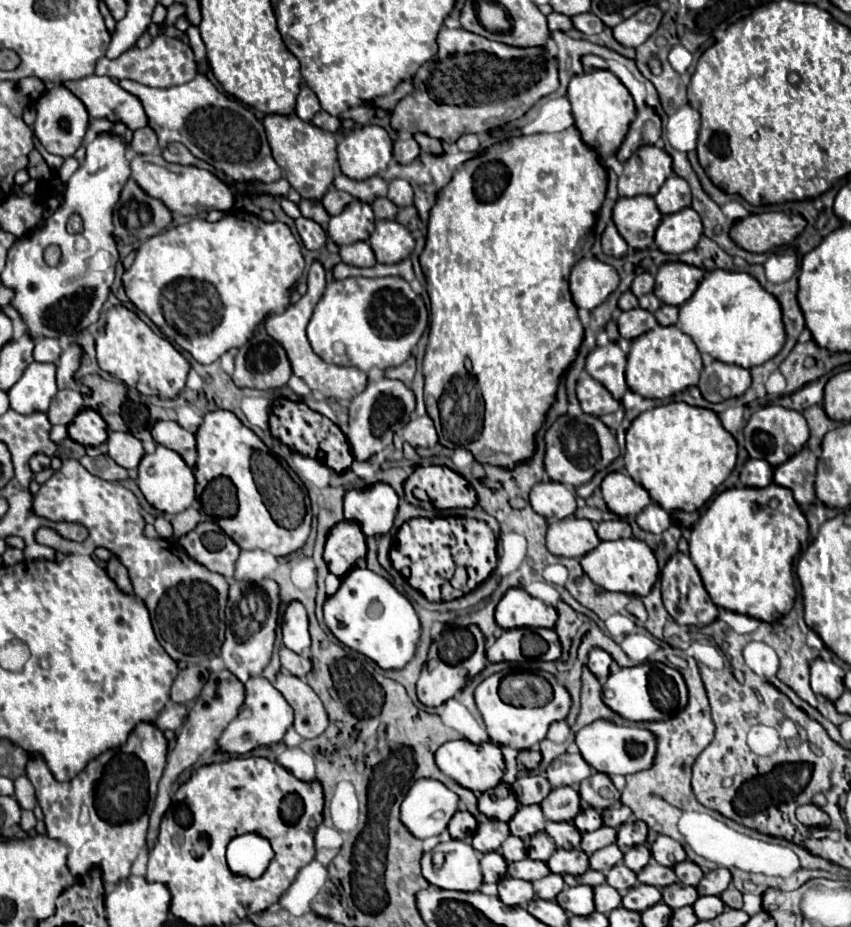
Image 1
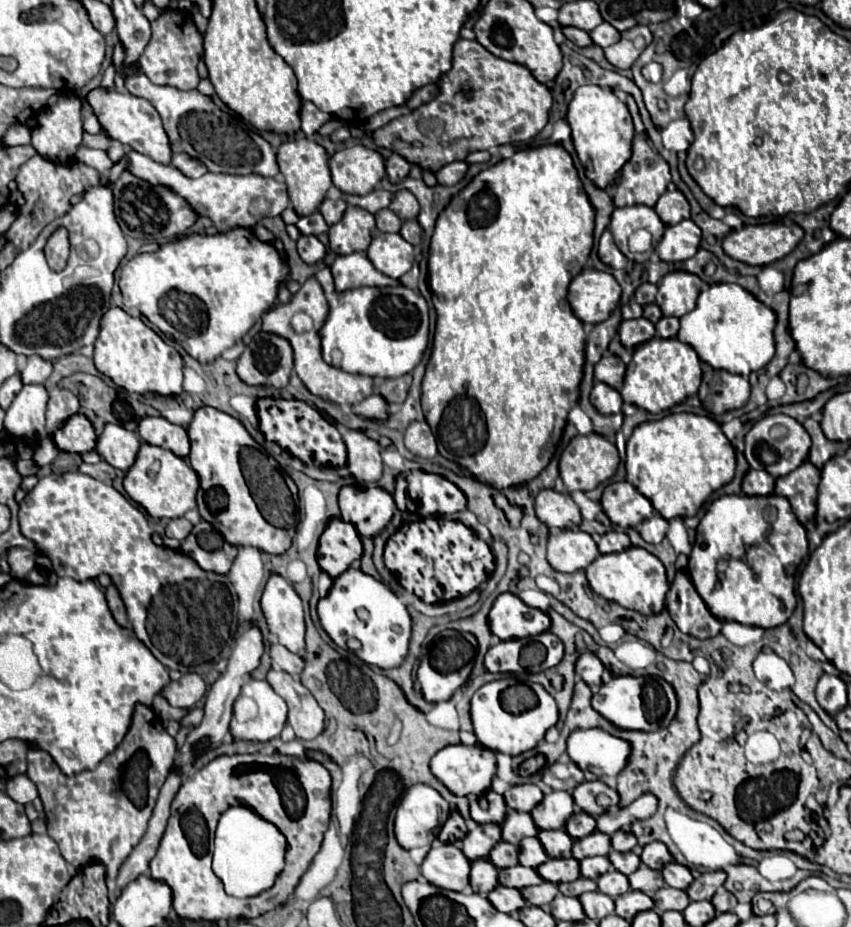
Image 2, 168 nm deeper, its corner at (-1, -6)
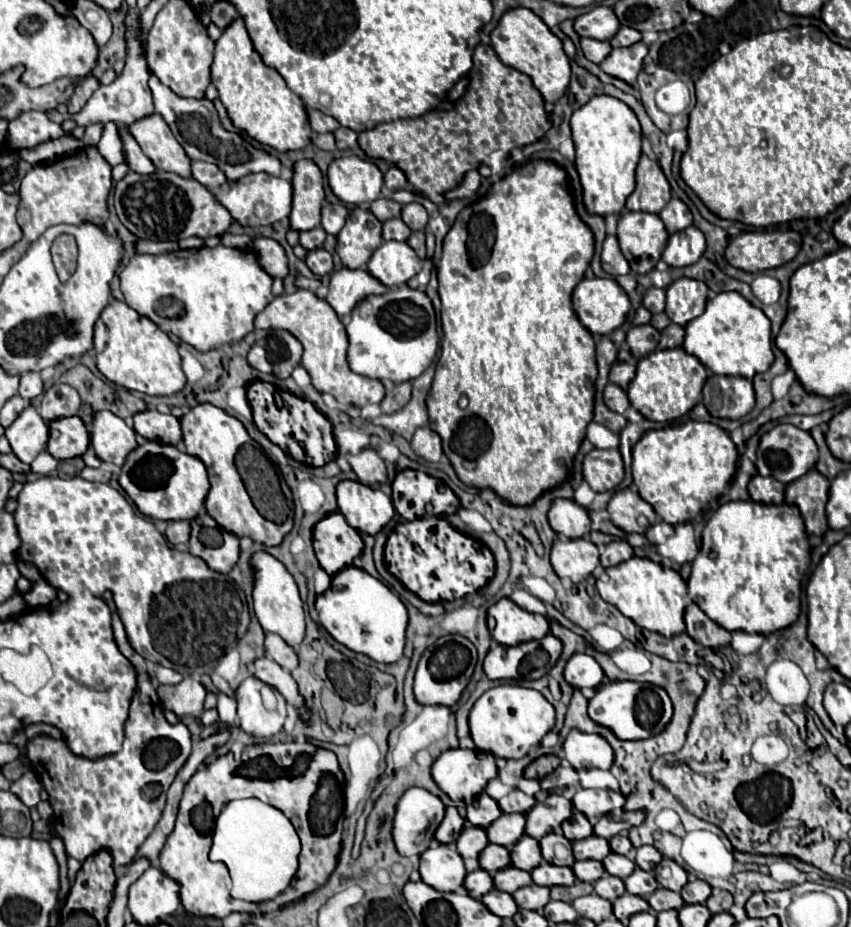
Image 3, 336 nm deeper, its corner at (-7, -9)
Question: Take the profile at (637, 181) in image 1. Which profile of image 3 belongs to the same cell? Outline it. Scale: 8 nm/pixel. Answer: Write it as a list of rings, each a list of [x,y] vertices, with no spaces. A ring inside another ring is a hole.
[[[643,154],[637,166],[637,186],[633,194],[627,198],[625,208],[659,214],[663,206],[669,202],[669,198],[671,198],[671,186],[659,162]]]

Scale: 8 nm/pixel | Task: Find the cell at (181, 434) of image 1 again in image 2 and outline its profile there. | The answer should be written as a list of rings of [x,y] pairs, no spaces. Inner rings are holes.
[[[143,417],[137,425],[137,433],[145,443],[165,447],[183,459],[189,455],[189,437],[185,427],[169,423],[165,417]]]

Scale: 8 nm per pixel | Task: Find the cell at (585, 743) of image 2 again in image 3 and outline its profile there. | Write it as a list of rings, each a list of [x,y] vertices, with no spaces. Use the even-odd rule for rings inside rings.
[[[571,730],[563,748],[565,758],[575,770],[609,770],[611,762],[615,762],[615,752],[599,734],[583,734],[581,730]]]

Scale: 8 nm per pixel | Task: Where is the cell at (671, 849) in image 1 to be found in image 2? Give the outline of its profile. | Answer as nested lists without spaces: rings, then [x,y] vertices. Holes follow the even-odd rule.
[[[653,841],[653,843],[649,843],[649,845],[643,847],[641,861],[643,861],[647,867],[651,867],[651,869],[661,871],[661,867],[665,867],[665,863],[673,861],[673,857],[671,857],[669,849],[667,849],[663,843]]]

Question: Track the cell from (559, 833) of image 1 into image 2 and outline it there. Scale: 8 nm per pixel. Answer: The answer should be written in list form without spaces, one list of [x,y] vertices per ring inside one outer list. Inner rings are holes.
[[[563,829],[539,831],[537,839],[541,841],[541,845],[543,845],[543,849],[545,849],[545,853],[549,857],[559,857],[559,859],[569,859],[571,857],[573,841],[571,841],[571,837]]]

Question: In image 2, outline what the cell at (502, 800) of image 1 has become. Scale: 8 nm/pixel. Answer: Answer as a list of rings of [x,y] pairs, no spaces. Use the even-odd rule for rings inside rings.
[[[491,789],[485,791],[477,801],[469,803],[471,819],[477,823],[501,823],[505,819],[505,801]]]

